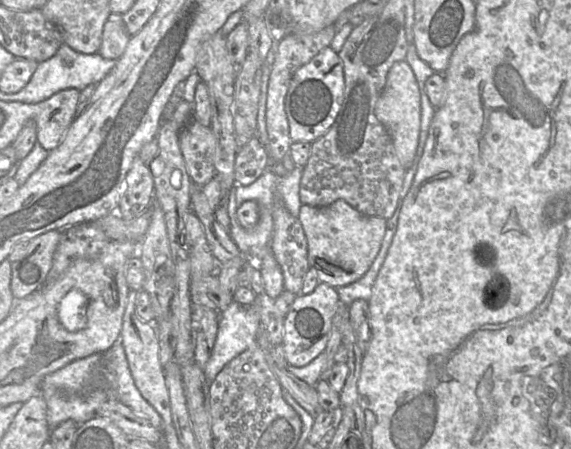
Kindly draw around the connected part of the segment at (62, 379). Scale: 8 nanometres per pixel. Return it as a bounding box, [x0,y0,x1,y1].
[41,353,109,430]

